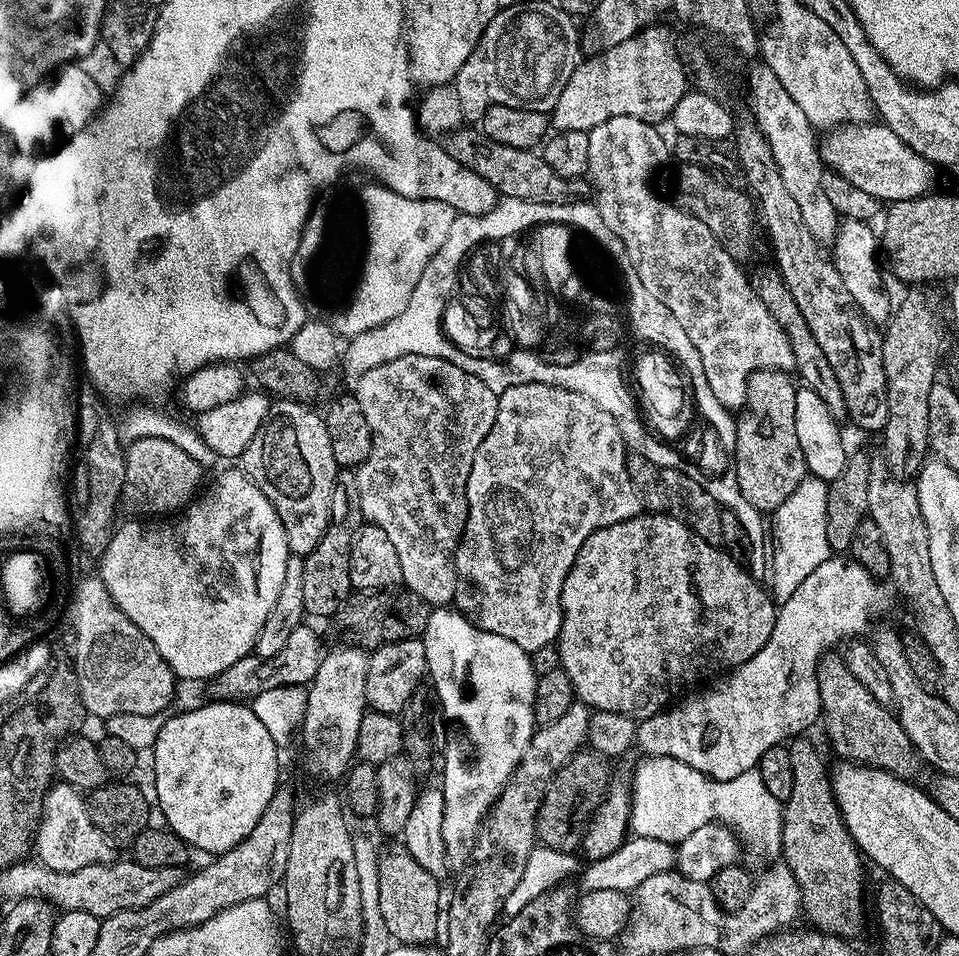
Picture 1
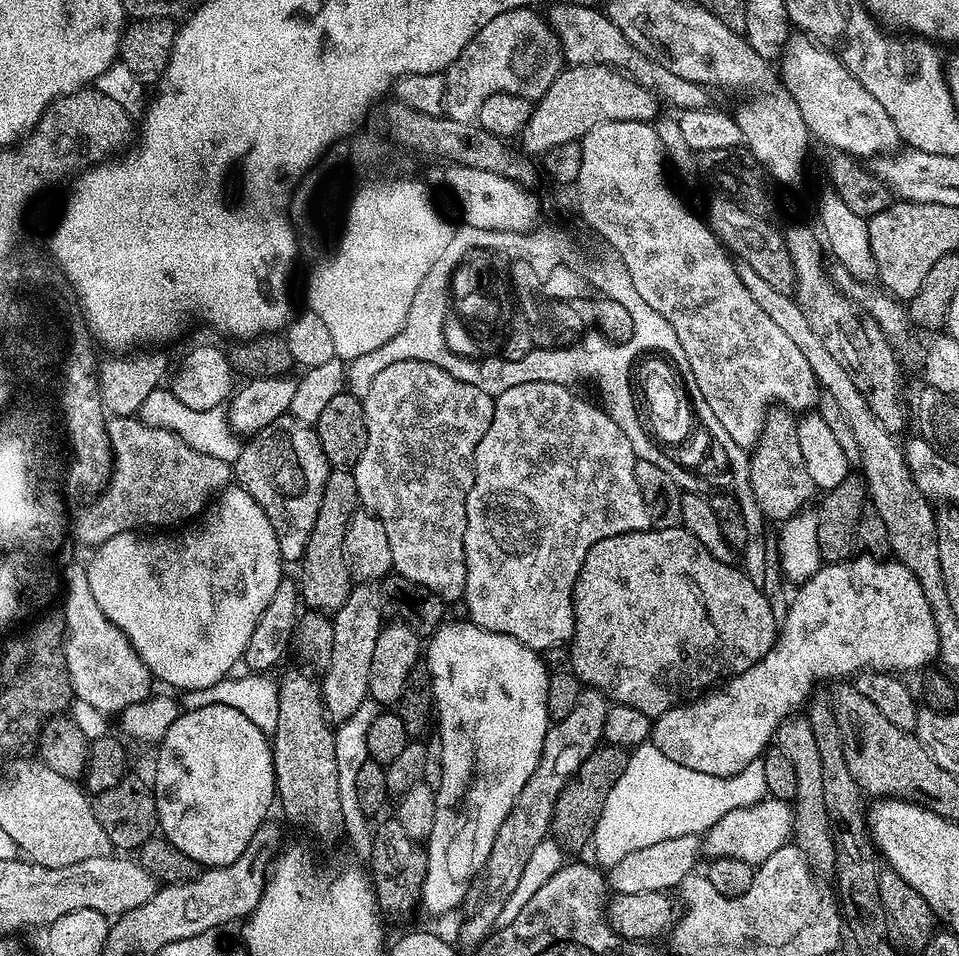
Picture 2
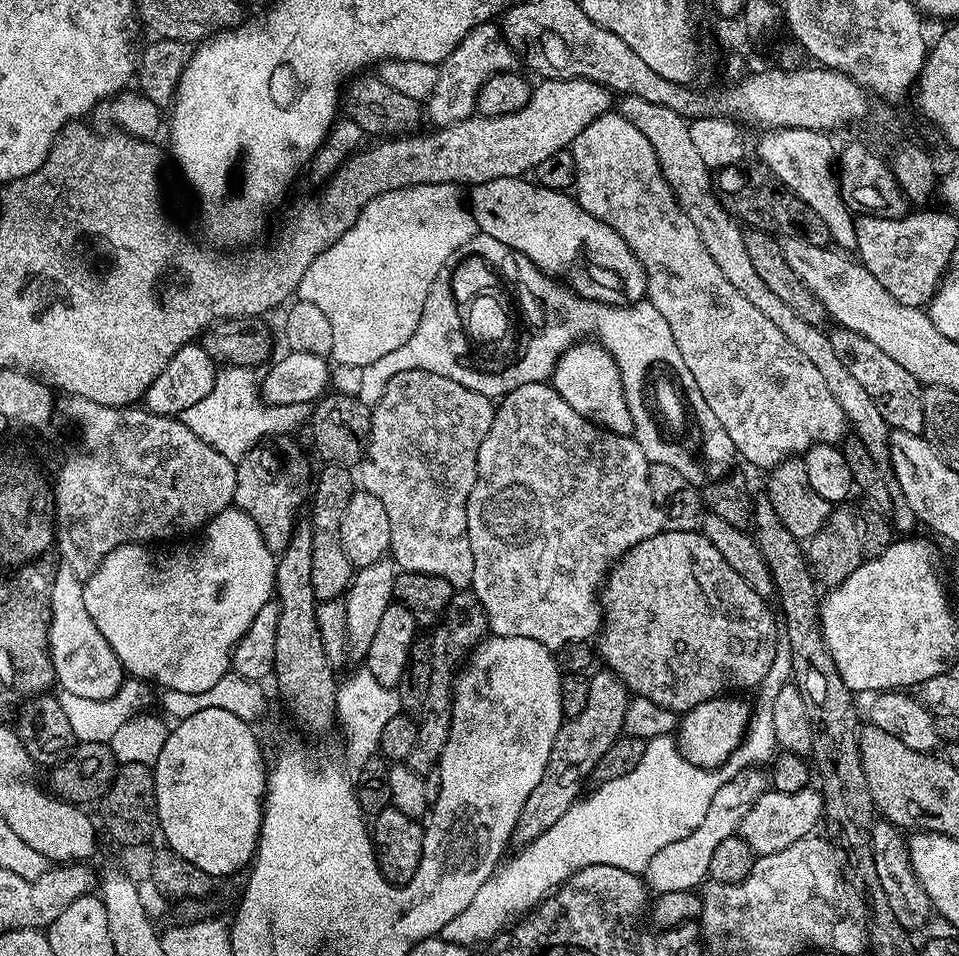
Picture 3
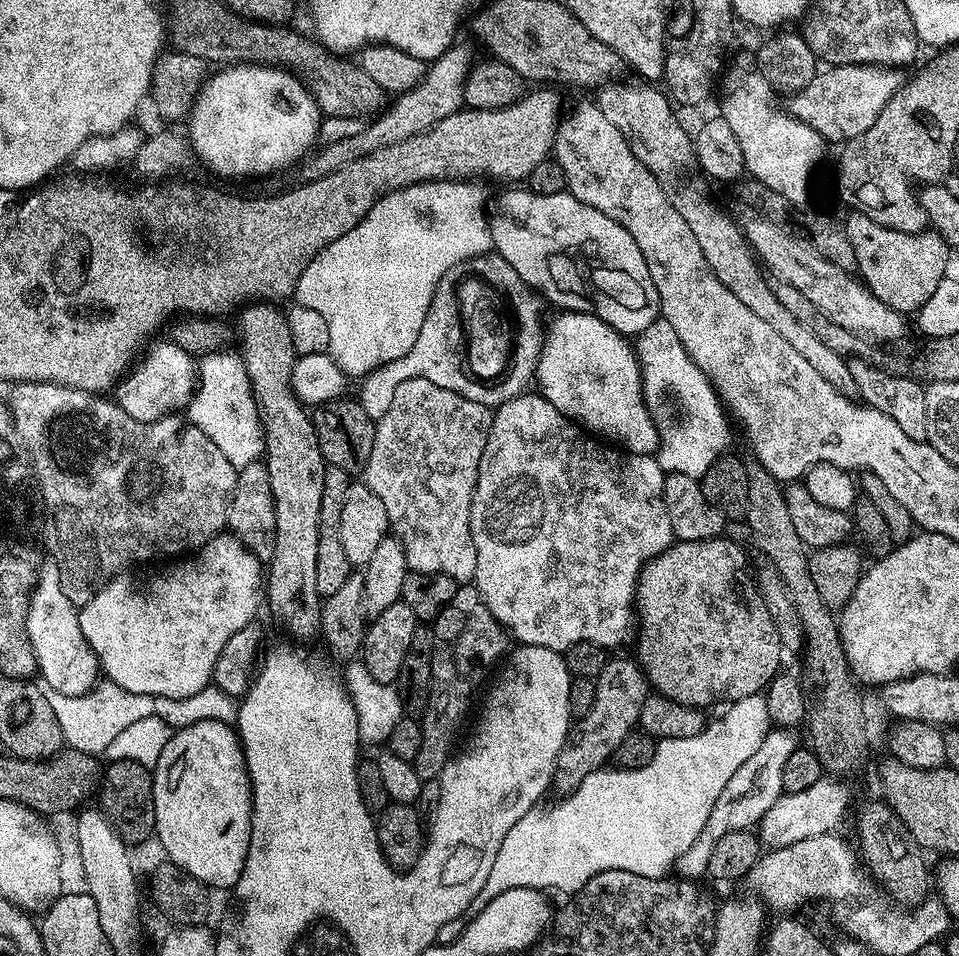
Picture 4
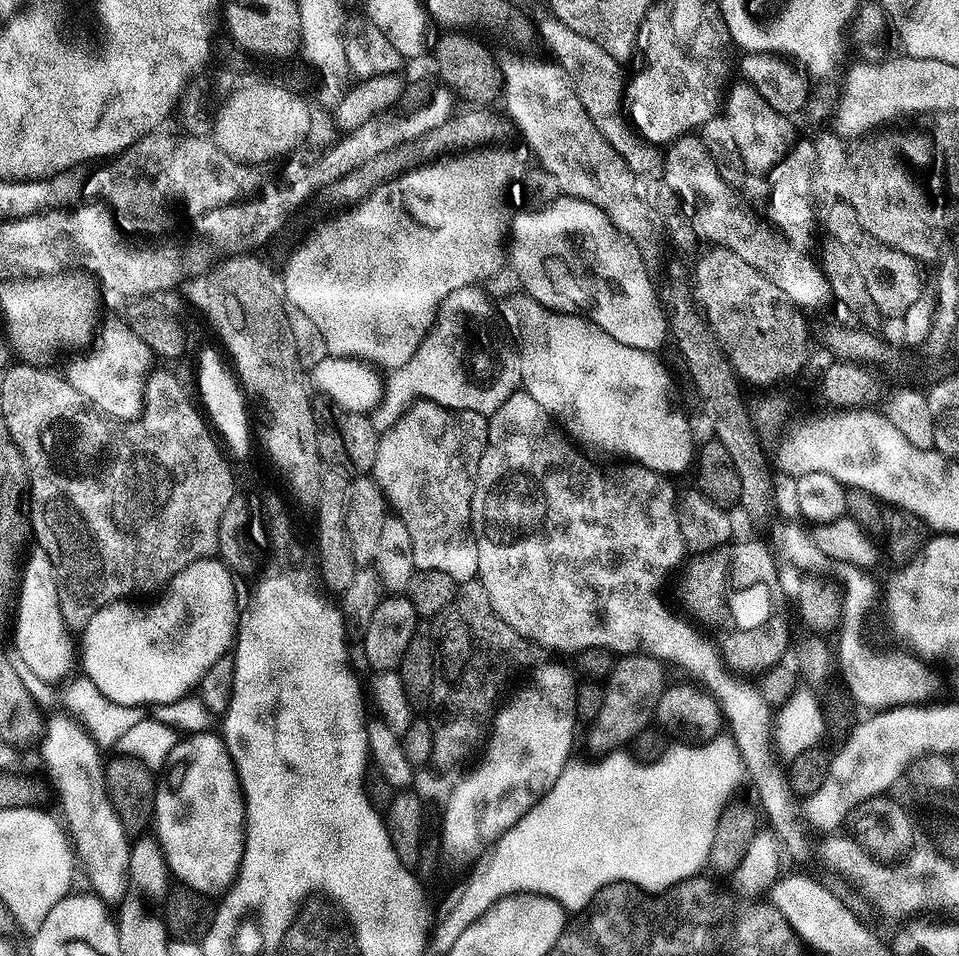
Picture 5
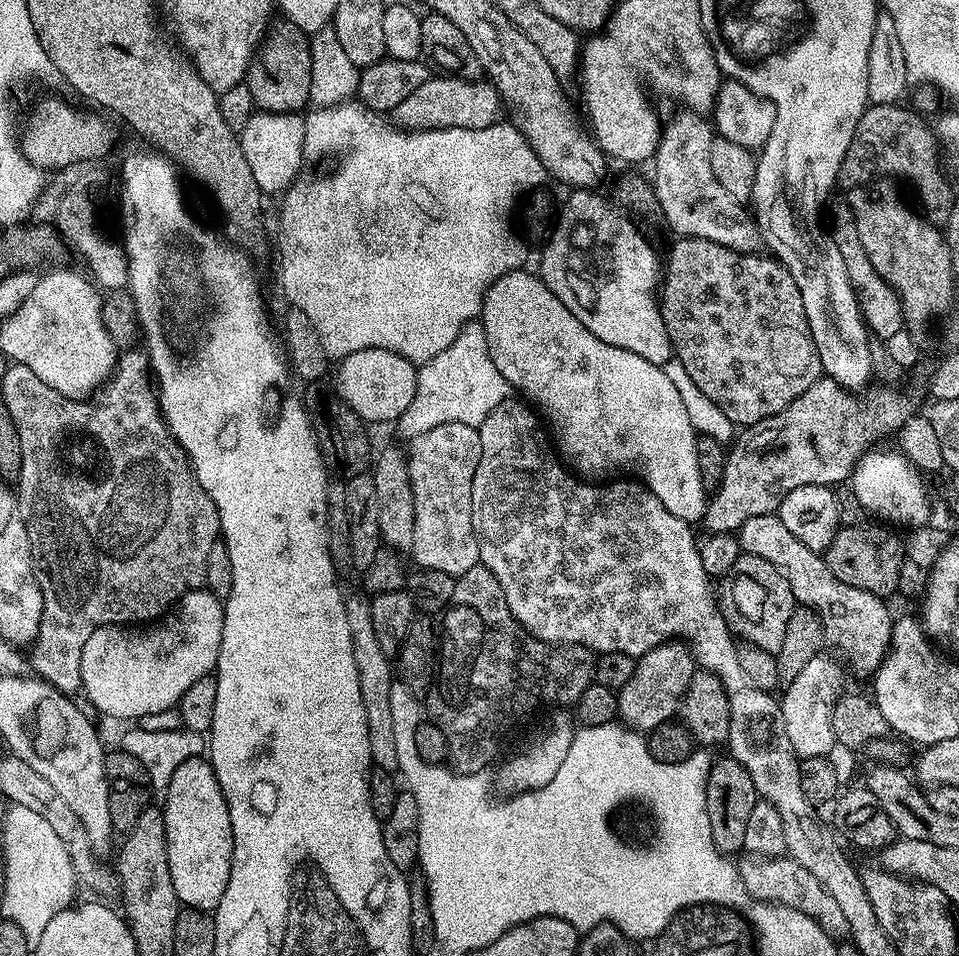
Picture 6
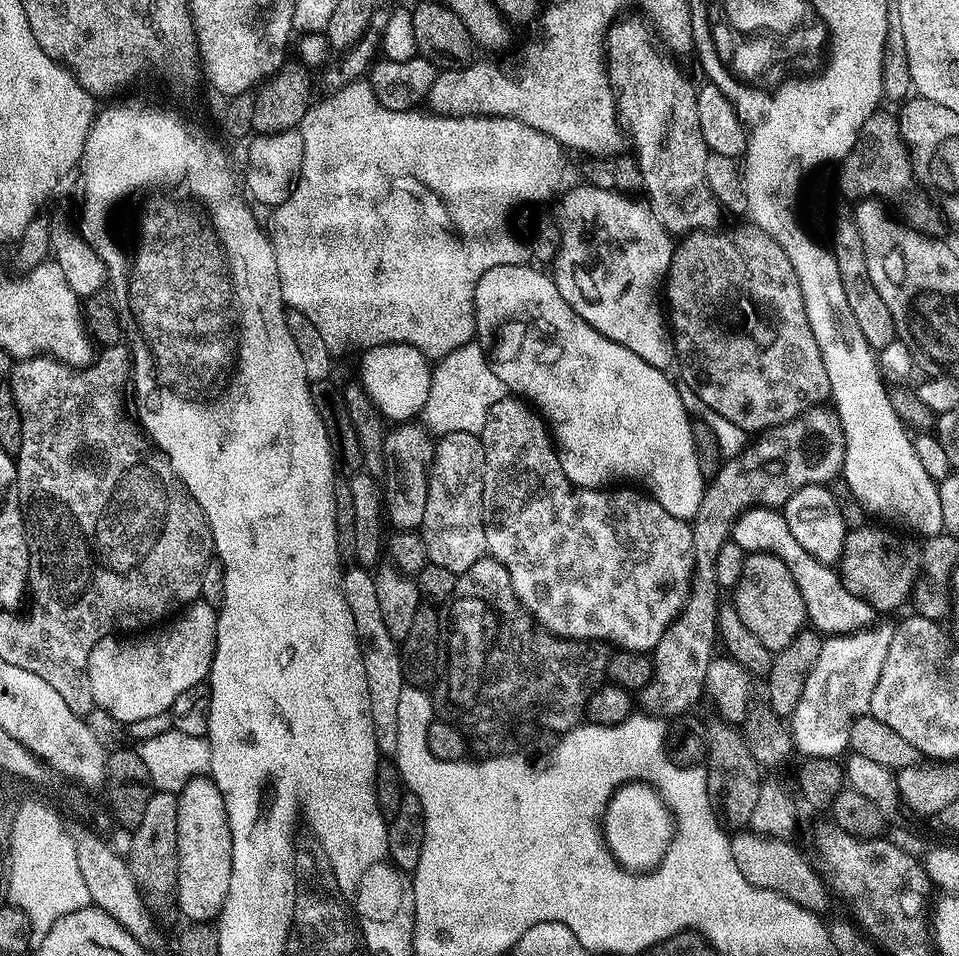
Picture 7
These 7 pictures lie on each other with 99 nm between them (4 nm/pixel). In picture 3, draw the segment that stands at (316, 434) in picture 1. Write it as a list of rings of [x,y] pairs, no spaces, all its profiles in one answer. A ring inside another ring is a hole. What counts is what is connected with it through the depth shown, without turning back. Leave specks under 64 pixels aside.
[[[296,448],[290,449],[289,452],[260,451],[246,453],[236,464],[234,504],[246,514],[250,514],[250,518],[254,518],[254,522],[260,527],[260,533],[264,536],[266,546],[272,553],[279,554],[286,550],[292,530],[298,523],[296,515],[309,499],[314,468],[308,465],[307,458]],[[268,464],[284,464],[284,468],[272,470]]]

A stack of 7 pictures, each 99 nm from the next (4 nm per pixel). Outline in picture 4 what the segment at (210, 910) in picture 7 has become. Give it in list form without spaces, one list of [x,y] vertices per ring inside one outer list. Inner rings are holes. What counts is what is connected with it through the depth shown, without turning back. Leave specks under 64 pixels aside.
[[[194,722],[194,726],[186,726],[173,731],[172,737],[162,750],[161,757],[154,767],[152,773],[152,785],[154,786],[154,814],[156,815],[155,839],[160,839],[160,844],[164,847],[164,852],[171,863],[177,864],[186,874],[198,878],[198,882],[207,884],[209,889],[228,888],[235,889],[238,878],[244,869],[246,854],[250,846],[250,834],[252,833],[252,783],[248,777],[248,767],[244,761],[244,751],[240,745],[239,735],[232,724],[222,722]]]

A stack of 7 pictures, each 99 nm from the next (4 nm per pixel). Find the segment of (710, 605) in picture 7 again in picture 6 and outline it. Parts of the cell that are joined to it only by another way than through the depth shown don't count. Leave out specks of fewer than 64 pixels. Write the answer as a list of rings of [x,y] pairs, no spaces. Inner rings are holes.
[[[821,378],[814,382],[814,386],[810,386],[810,390],[806,390],[798,398],[794,398],[794,402],[790,402],[790,406],[786,406],[778,414],[774,414],[765,420],[759,420],[756,424],[745,427],[743,429],[744,437],[737,439],[735,443],[727,449],[726,459],[724,462],[724,473],[720,479],[719,488],[711,493],[708,500],[708,508],[704,511],[702,521],[703,527],[708,527],[709,533],[713,532],[730,532],[739,533],[740,527],[744,525],[750,518],[758,518],[759,516],[770,516],[779,513],[780,503],[786,498],[786,494],[790,494],[790,490],[798,490],[798,486],[806,486],[807,484],[822,484],[825,486],[840,486],[851,477],[852,471],[856,469],[856,464],[860,461],[860,457],[869,447],[871,440],[876,440],[879,436],[895,433],[903,424],[914,415],[917,411],[916,400],[908,392],[895,392],[892,388],[884,388],[872,400],[869,408],[860,408],[860,404],[855,400],[851,391],[843,388],[837,380],[831,378]],[[673,638],[666,644],[654,646],[636,661],[636,670],[630,680],[616,692],[616,711],[627,727],[650,734],[658,726],[669,723],[679,713],[692,679],[698,671],[691,647]]]

